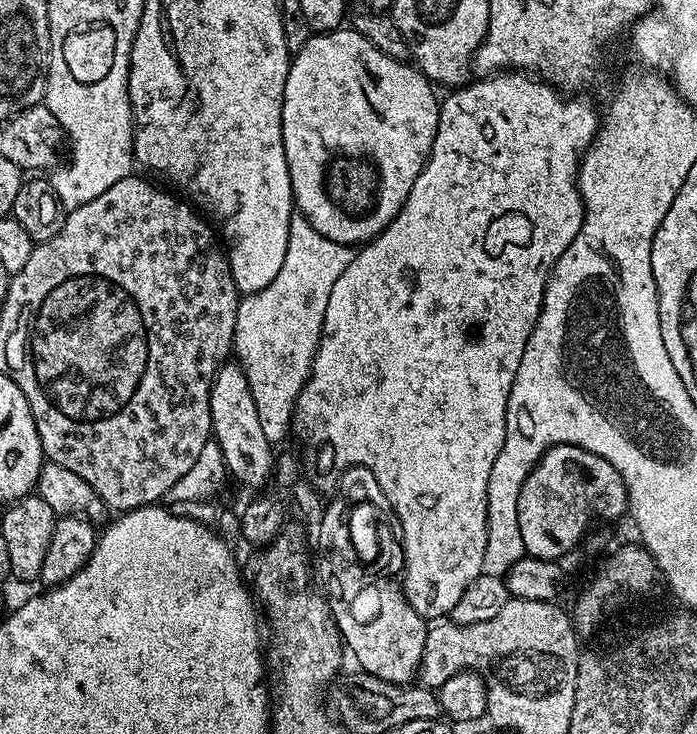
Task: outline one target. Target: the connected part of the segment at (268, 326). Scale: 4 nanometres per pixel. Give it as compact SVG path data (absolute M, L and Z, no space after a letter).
M294 214L290 218L290 238L286 242L286 258L282 262L282 270L278 270L278 278L274 278L274 282L260 292L245 295L238 306L232 339L234 356L246 376L246 382L250 382L254 406L258 406L258 418L262 418L262 434L266 434L274 446L279 445L284 435L289 435L296 399L308 381L312 359L320 344L320 331L326 314L326 302L330 302L330 290L334 290L334 282L338 282L342 270L350 266L353 255L349 245L339 244L318 234L307 218Z

